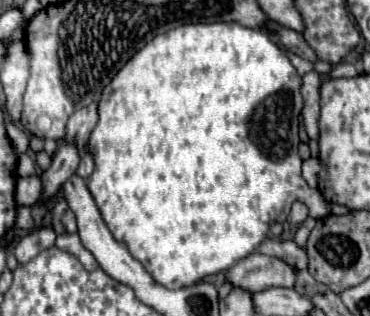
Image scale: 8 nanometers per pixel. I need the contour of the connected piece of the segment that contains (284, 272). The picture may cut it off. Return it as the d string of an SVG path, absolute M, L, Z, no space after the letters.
M252 253L236 263L226 277L234 287L244 287L252 293L272 287L294 287L296 271L276 257Z

